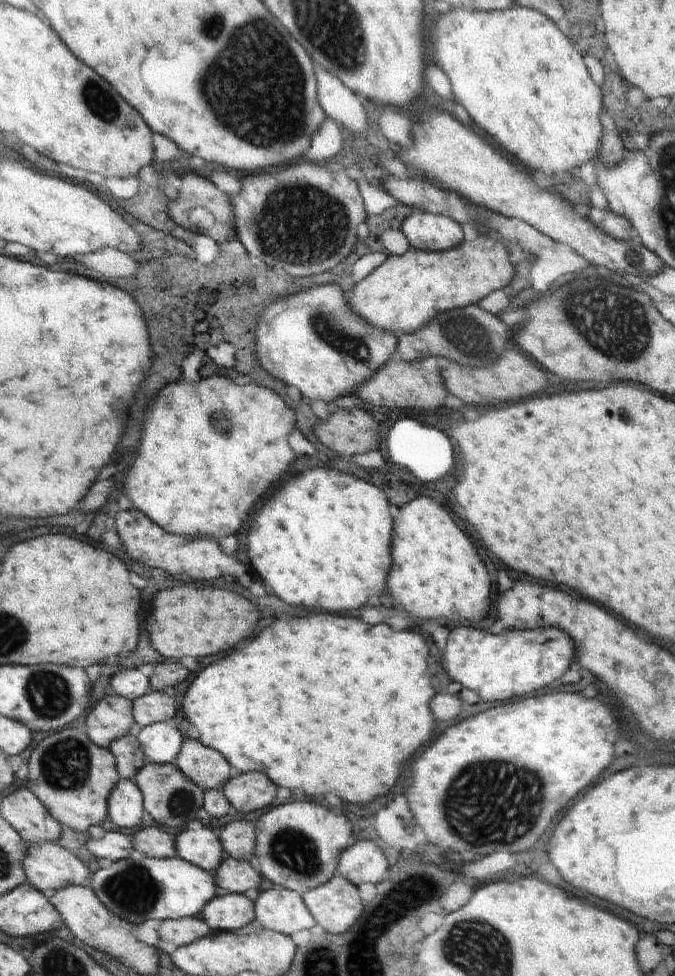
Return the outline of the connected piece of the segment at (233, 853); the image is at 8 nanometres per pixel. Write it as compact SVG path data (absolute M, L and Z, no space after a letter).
M241 819L228 823L221 829L219 839L225 855L241 861L249 861L255 855L256 829L250 821Z

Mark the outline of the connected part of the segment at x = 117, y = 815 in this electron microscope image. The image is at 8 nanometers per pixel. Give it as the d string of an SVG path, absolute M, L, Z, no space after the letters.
M121 778L109 795L109 814L118 828L132 830L140 826L144 818L143 796L133 778Z

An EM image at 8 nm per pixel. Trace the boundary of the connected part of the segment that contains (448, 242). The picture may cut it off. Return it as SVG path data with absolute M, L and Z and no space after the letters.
M413 209L412 214L404 218L401 229L407 238L412 249L422 250L422 252L444 252L444 250L452 250L460 244L464 244L464 232L462 232L461 224L454 222L452 218L439 214L430 214L418 209Z

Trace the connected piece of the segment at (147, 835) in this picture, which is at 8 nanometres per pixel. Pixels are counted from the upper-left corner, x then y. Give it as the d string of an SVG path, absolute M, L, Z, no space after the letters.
M152 826L143 828L130 836L134 851L152 858L172 858L177 856L172 834Z

